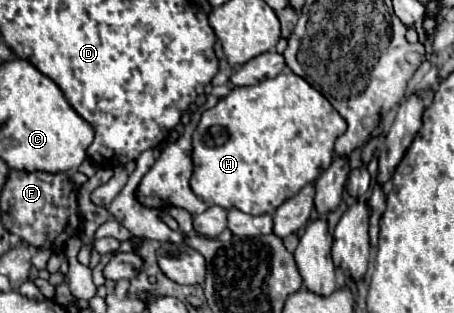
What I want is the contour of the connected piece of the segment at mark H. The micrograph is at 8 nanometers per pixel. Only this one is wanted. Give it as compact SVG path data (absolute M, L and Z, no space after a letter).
M290 70L254 86L234 86L214 108L202 112L192 134L194 172L190 188L208 206L222 206L226 210L238 208L254 216L274 214L282 202L298 194L306 184L312 184L330 166L334 158L334 142L344 132L346 122L332 104Z

